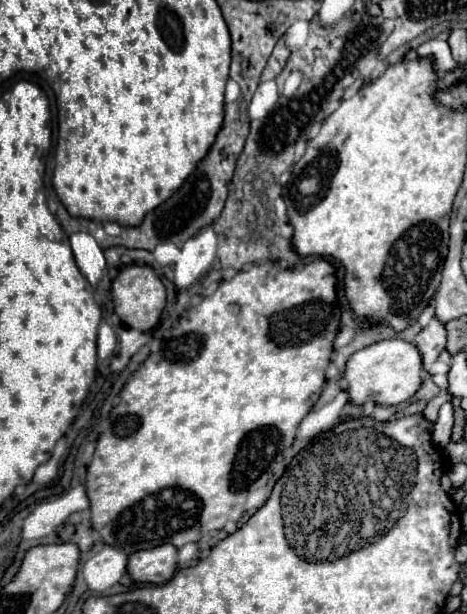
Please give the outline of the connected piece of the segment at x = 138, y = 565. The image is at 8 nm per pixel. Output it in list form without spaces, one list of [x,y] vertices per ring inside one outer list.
[[[163,543],[153,549],[135,551],[129,555],[127,571],[137,583],[165,583],[177,571],[177,547]]]

